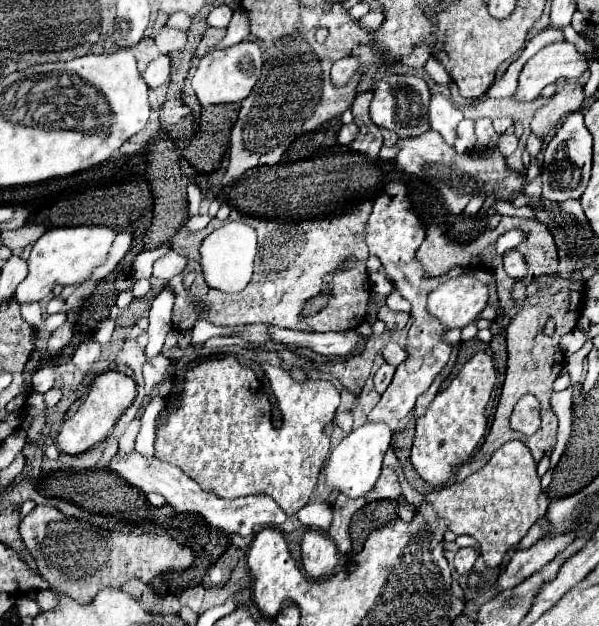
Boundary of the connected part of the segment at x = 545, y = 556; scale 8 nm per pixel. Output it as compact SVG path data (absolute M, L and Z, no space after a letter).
M566 532L566 534L554 536L554 538L540 538L532 548L514 552L512 560L508 562L508 566L502 570L502 574L498 576L498 580L494 584L496 592L514 588L516 584L530 578L544 564L548 564L558 552L562 552L572 540L574 540L574 534Z

